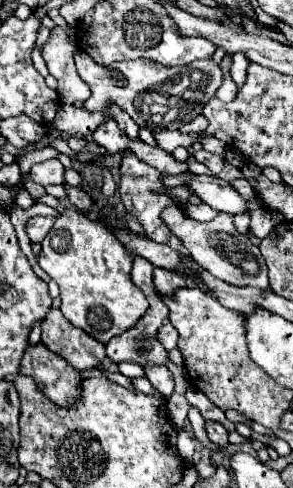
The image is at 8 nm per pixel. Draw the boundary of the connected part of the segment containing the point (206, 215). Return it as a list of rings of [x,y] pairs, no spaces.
[[[186,204],[184,210],[186,210],[186,214],[188,214],[190,218],[194,218],[194,220],[202,220],[202,222],[214,220],[214,216],[218,216],[218,212],[214,212],[214,208],[210,208],[208,204],[198,204],[198,206],[194,206],[194,204]]]

